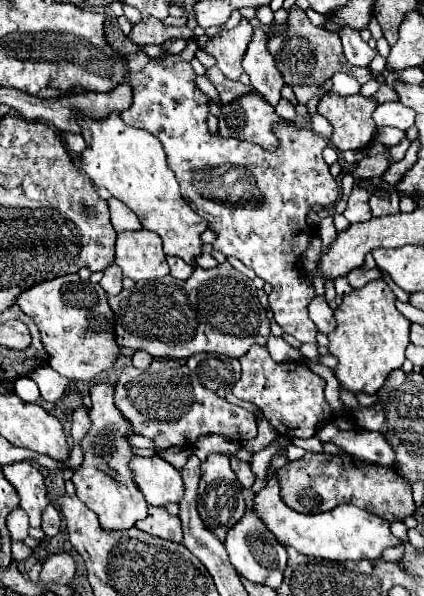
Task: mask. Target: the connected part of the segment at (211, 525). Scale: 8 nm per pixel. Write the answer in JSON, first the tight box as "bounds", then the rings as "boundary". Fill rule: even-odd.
{"bounds":[197,453,247,541],"boundary":[[[209,453],[207,461],[203,461],[203,465],[201,465],[201,481],[199,481],[199,489],[197,489],[199,515],[205,523],[205,527],[209,531],[213,531],[221,541],[225,539],[227,531],[243,517],[243,513],[247,509],[245,497],[243,497],[243,487],[231,469],[231,457],[235,457],[235,453]]]}

